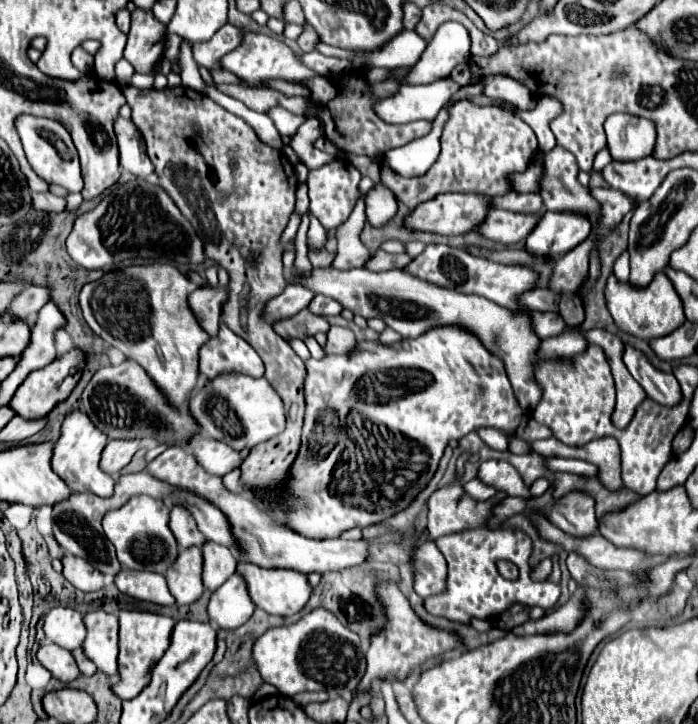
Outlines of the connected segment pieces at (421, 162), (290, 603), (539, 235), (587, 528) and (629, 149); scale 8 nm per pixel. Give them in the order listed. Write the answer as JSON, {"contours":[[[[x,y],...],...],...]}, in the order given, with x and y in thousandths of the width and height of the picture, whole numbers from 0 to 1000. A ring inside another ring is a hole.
{"contours":[[[[685,115],[675,119],[663,120],[633,148],[625,162],[625,169],[616,180],[616,185],[596,191],[573,204],[556,207],[550,213],[556,232],[562,232],[564,238],[570,238],[573,243],[605,243],[616,235],[616,229],[625,224],[628,213],[630,213],[630,182],[633,182],[633,171],[642,166],[642,148],[653,138],[673,135],[691,128],[692,116]]],[[[344,776],[341,779],[341,790],[347,793],[347,798],[355,804],[355,818],[361,831],[375,840],[384,848],[398,848],[398,851],[421,851],[427,848],[444,820],[447,820],[447,809],[441,807],[441,798],[424,787],[401,787],[401,785],[375,785],[367,782],[361,776]]],[[[782,293],[754,329],[754,348],[777,356],[799,356],[845,326],[848,307],[840,298]]],[[[819,677],[819,680],[809,682],[801,689],[795,689],[794,686],[788,688],[788,685],[784,686],[784,684],[759,685],[759,688],[736,685],[736,688],[731,688],[731,691],[716,693],[716,699],[708,702],[708,713],[705,713],[705,718],[699,718],[699,727],[711,729],[711,727],[716,727],[719,718],[731,715],[734,710],[745,710],[745,707],[751,707],[754,702],[768,704],[768,707],[777,710],[782,718],[788,718],[794,727],[799,727],[802,732],[808,732],[808,735],[814,735],[814,738],[819,738],[819,740],[840,740],[840,738],[851,738],[851,735],[854,735],[851,688],[848,688],[842,680],[837,680],[837,677]]],[[[877,157],[865,171],[871,207],[883,224],[905,224],[931,215],[937,207],[940,180],[926,163],[905,157]]]]}

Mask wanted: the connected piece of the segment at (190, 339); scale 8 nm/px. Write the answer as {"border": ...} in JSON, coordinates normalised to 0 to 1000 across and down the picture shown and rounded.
{"border":[[[201,365],[152,376],[143,387],[126,390],[115,401],[115,425],[129,456],[158,478],[198,500],[249,561],[261,561],[275,544],[284,522],[284,483],[301,470],[269,423],[272,390],[249,365]]]}

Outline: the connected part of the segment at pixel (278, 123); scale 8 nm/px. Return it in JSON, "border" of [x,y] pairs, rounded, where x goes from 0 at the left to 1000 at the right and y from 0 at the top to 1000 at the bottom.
{"border":[[[390,149],[390,152],[384,155],[384,160],[390,163],[393,174],[398,177],[398,182],[401,182],[404,188],[418,188],[418,185],[424,182],[424,177],[436,169],[436,163],[421,160],[418,155],[413,155],[413,152],[407,152],[407,149]]]}

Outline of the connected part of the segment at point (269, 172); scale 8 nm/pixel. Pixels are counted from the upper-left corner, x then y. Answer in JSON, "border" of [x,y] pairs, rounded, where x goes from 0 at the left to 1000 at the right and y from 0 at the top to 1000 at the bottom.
{"border":[[[178,119],[175,122],[186,149],[189,149],[189,169],[201,177],[212,215],[218,227],[223,229],[223,238],[229,243],[229,257],[246,271],[264,301],[278,312],[281,323],[292,334],[292,351],[298,356],[307,356],[318,370],[330,376],[330,412],[321,420],[318,428],[318,445],[327,448],[338,461],[344,461],[358,478],[372,489],[381,506],[381,522],[393,533],[393,539],[401,544],[410,566],[410,594],[398,599],[395,605],[387,605],[384,610],[375,610],[372,616],[364,616],[355,627],[355,633],[347,638],[344,649],[344,666],[352,682],[364,682],[367,688],[415,688],[415,646],[424,635],[427,619],[430,619],[430,597],[436,586],[436,517],[438,506],[427,494],[427,489],[415,481],[415,475],[393,459],[390,450],[384,450],[375,442],[375,425],[384,412],[393,412],[407,401],[410,387],[404,381],[404,351],[407,343],[401,340],[401,323],[410,315],[415,296],[421,290],[421,265],[424,265],[424,238],[418,224],[407,218],[404,207],[395,207],[384,199],[378,199],[361,174],[355,174],[347,163],[330,157],[324,149],[301,138],[295,130],[287,130],[275,122],[252,119],[252,122],[235,122],[235,124],[201,124],[195,119]]]}

